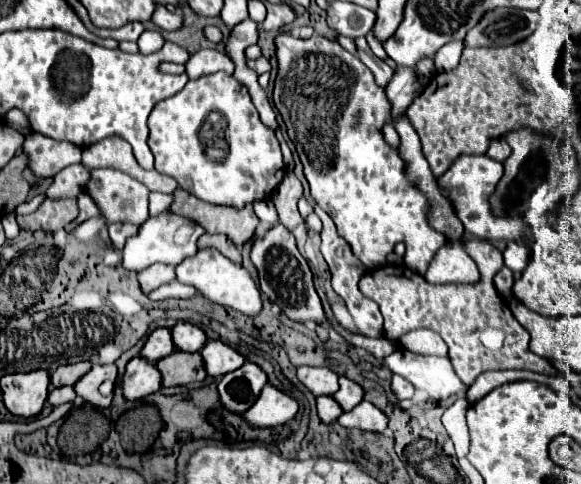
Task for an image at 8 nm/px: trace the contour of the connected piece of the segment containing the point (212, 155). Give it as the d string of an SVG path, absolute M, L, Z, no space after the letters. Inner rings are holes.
M213 72L191 80L183 90L159 102L149 116L149 148L155 156L155 168L159 172L175 178L187 192L211 204L227 204L239 208L261 200L271 194L275 186L279 186L285 172L275 130L261 122L247 86L225 72Z

